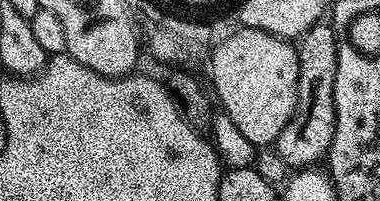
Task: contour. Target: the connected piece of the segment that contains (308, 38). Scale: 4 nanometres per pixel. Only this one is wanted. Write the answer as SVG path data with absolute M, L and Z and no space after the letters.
M320 20L310 26L298 39L299 52L299 99L294 116L281 128L281 136L273 144L274 153L279 154L287 168L311 168L326 159L329 148L333 144L335 131L335 81L337 80L337 40L334 25Z

